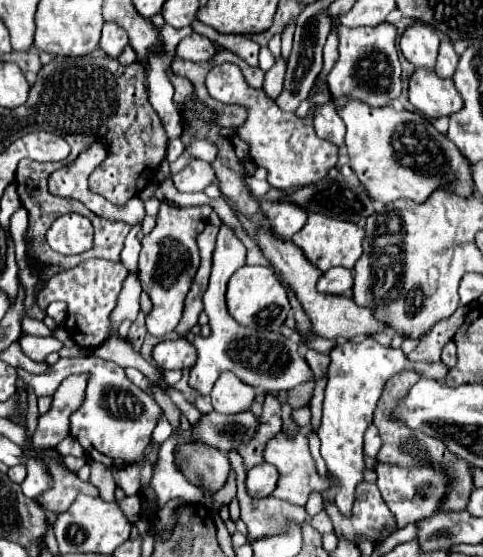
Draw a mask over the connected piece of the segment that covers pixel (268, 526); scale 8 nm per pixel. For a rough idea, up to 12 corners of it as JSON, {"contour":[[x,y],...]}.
{"contour":[[230,451],[238,501],[250,541],[282,531],[286,519],[308,519],[304,507],[272,495],[252,499],[246,471]]}

